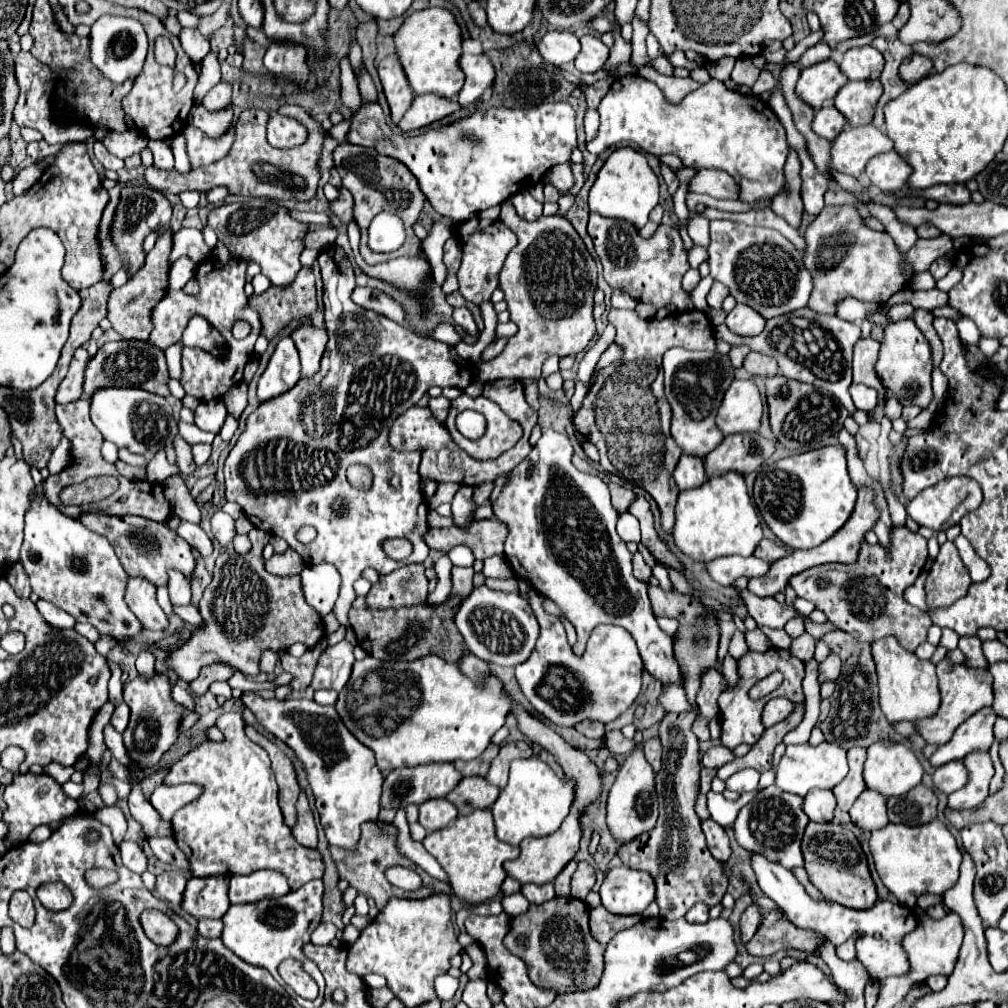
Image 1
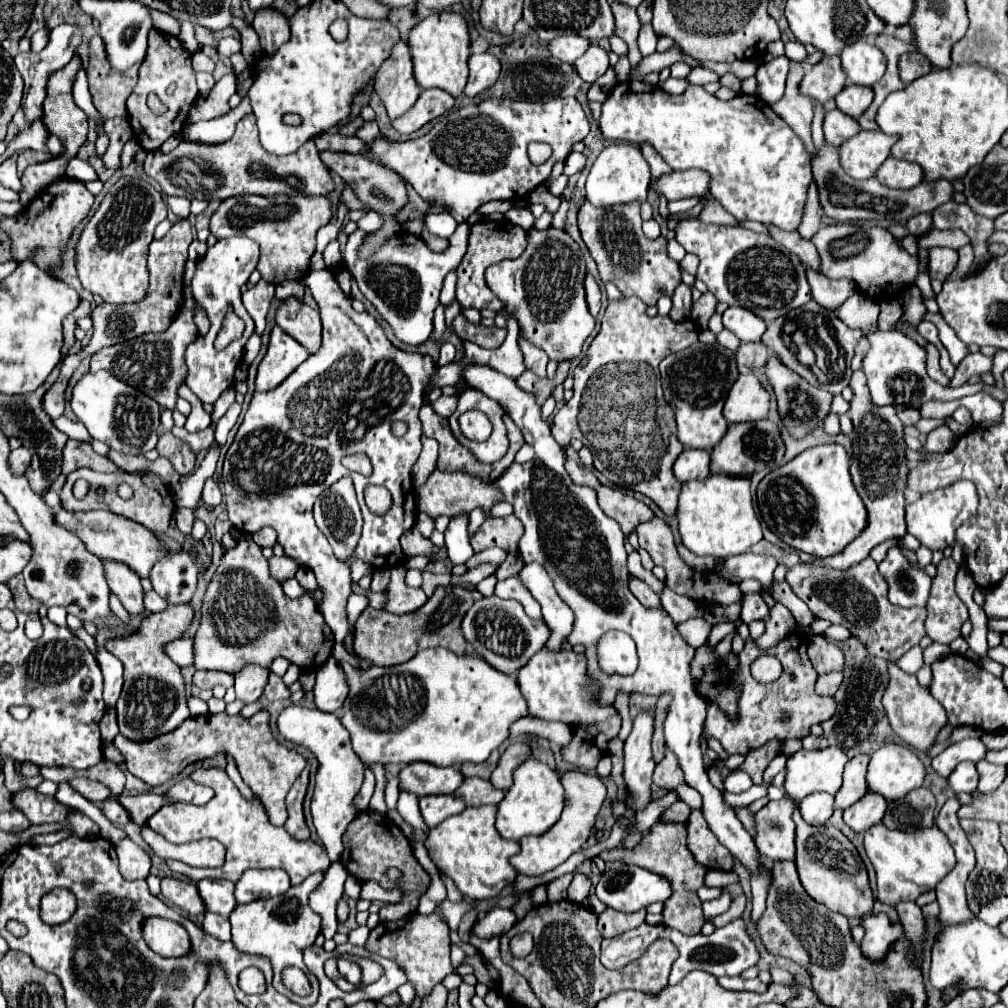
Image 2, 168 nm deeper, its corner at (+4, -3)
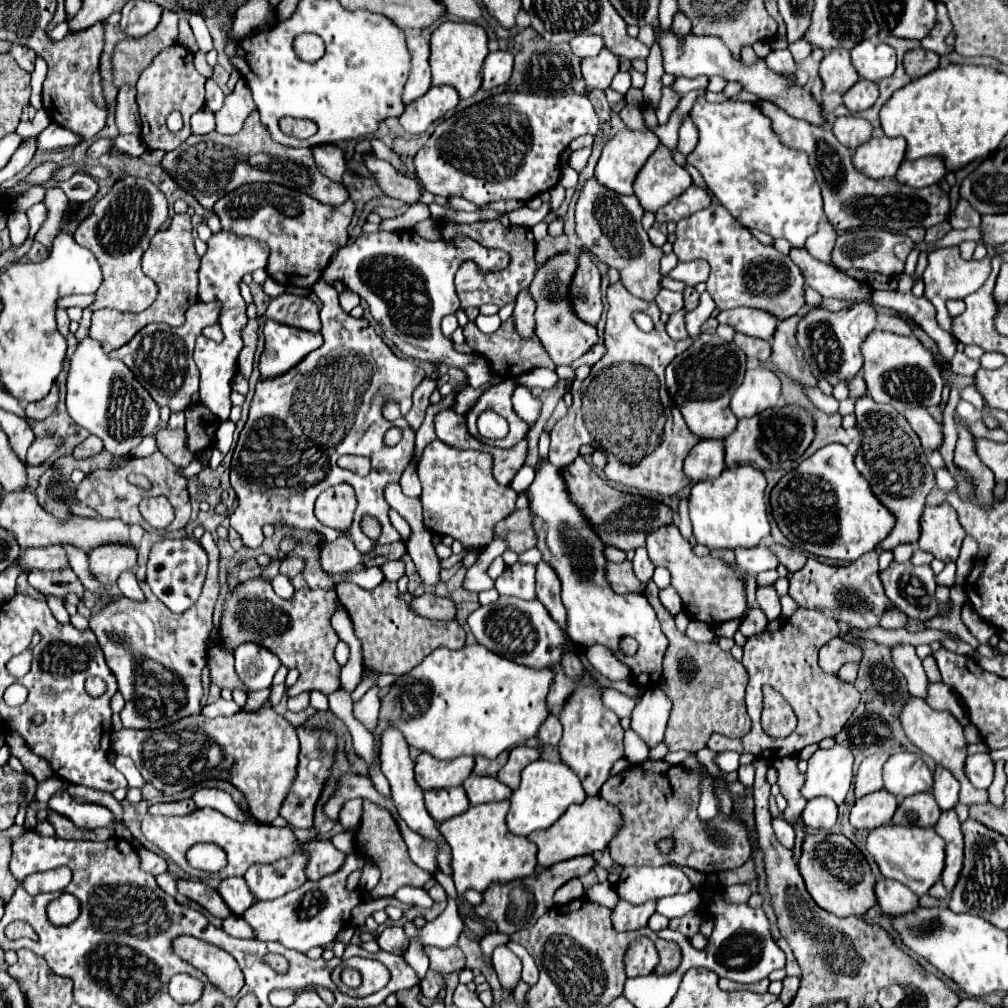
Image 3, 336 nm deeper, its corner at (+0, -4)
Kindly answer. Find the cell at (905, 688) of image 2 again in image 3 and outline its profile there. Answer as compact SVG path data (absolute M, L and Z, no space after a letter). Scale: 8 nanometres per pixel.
M909 697L905 701L905 707L901 709L901 723L903 723L903 729L905 729L905 735L911 739L911 743L915 747L919 747L925 755L929 755L935 763L947 767L955 777L957 781L961 783L961 791L959 791L959 803L965 803L965 805L971 805L971 803L985 803L987 801L987 791L981 791L981 789L975 789L969 779L965 777L963 773L963 763L965 763L965 737L963 737L963 727L961 723L949 713L949 711L935 711L931 709L923 699L917 699L917 697Z

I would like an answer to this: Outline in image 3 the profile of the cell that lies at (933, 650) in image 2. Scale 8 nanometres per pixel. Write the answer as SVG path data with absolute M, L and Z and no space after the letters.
M933 655L923 659L923 667L925 667L925 673L927 673L929 681L941 681L941 675L939 675L939 669L937 669L937 663L935 663Z

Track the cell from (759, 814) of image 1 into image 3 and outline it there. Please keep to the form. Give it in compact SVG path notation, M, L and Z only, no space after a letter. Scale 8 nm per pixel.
M781 817L773 819L773 829L775 829L775 835L777 835L779 843L783 847L787 847L787 849L793 849L793 845L795 845L795 829L787 821L783 821Z

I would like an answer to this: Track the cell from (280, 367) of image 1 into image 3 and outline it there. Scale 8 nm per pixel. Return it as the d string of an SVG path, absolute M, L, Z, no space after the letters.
M267 321L265 325L265 351L261 353L261 379L275 379L291 371L305 355L321 347L321 333L309 333L295 327Z

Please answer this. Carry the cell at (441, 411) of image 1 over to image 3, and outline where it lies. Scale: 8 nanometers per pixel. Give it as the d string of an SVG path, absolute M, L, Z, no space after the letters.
M463 387L461 391L457 391L457 403L453 403L453 411L457 411L459 415L465 415L469 411L469 407L473 407L473 403L479 399L479 395L485 391L487 387L481 389L473 389L473 387Z

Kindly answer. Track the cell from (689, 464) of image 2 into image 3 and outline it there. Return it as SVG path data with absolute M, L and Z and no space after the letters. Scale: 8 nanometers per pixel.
M699 441L687 455L683 471L691 481L715 479L725 469L723 441Z

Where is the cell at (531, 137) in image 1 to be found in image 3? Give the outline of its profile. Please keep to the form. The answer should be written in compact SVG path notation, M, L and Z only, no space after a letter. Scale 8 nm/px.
M505 91L475 103L453 117L441 121L423 149L413 157L415 173L425 191L433 195L461 195L475 205L487 205L501 199L529 201L531 197L549 191L559 181L559 155L567 145L585 133L595 135L599 131L599 119L591 101L585 95L563 97L539 97L531 93Z

